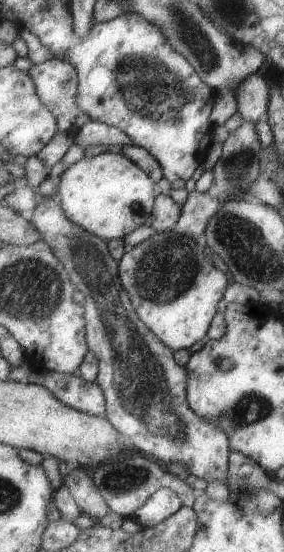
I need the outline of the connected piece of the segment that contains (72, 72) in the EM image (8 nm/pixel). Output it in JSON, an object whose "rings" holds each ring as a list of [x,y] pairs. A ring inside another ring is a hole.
{"rings":[[[54,58],[43,64],[31,63],[27,71],[32,81],[37,85],[38,95],[42,98],[46,107],[57,117],[59,132],[70,132],[76,135],[91,119],[91,117],[78,105],[77,95],[79,92],[79,71],[72,63],[60,61]]]}

